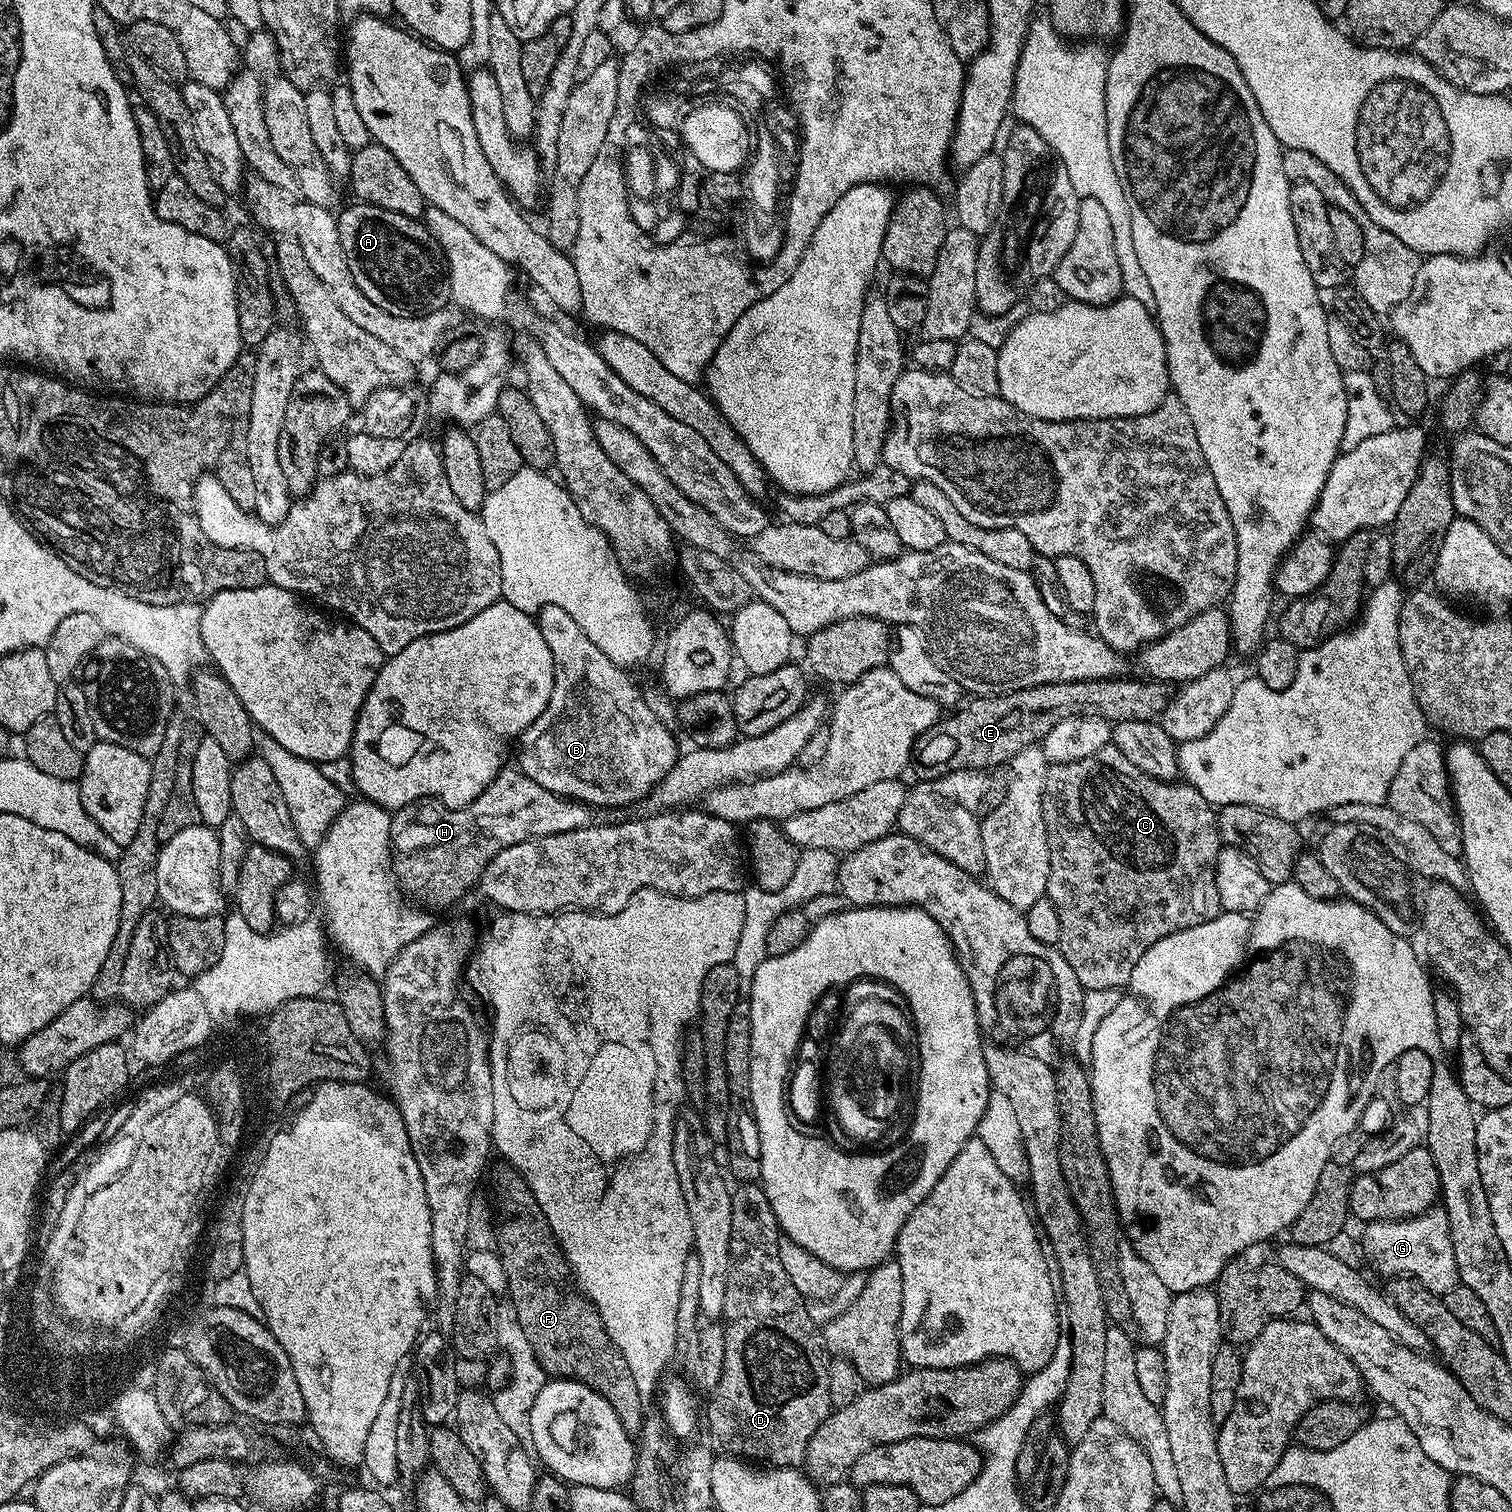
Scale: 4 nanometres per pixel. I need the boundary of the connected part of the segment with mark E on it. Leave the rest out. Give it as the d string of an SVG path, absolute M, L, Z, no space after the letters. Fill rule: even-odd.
M1117 678L1115 680L1079 680L1078 682L1060 682L1060 683L1044 683L1042 686L1027 687L1026 690L1018 690L1011 692L1008 695L998 696L977 696L969 699L967 702L959 707L956 714L948 717L943 717L939 723L932 727L928 731L924 731L923 734L916 739L915 746L913 748L913 756L910 764L912 770L915 770L917 779L920 780L933 780L936 777L944 776L946 773L953 772L958 769L978 769L980 771L991 770L995 767L1001 767L1011 763L1012 758L1015 754L1018 754L1020 750L1029 748L1031 745L1041 743L1050 732L1051 727L1058 725L1063 719L1085 716L1086 718L1102 718L1111 722L1113 725L1121 724L1122 722L1136 722L1138 720L1150 720L1155 721L1157 718L1163 716L1168 701L1170 699L1170 691L1168 692L1169 685L1164 682L1143 682L1139 684L1138 681L1132 680L1127 684L1127 679Z

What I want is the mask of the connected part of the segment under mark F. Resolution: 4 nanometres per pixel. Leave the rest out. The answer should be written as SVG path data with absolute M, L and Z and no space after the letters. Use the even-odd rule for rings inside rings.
M503 1166L492 1176L492 1200L496 1203L496 1212L504 1221L496 1228L496 1244L498 1255L504 1267L504 1283L506 1296L512 1299L510 1311L516 1318L516 1324L522 1330L526 1342L530 1342L530 1350L542 1366L545 1377L557 1380L577 1380L590 1390L602 1394L610 1406L614 1406L614 1414L618 1414L618 1422L629 1434L639 1433L643 1426L646 1407L642 1404L640 1388L634 1383L634 1374L630 1374L630 1366L626 1358L614 1346L610 1334L604 1329L598 1310L587 1296L570 1286L570 1269L564 1259L564 1252L556 1235L550 1230L550 1222L538 1206L530 1186L524 1181L524 1175L511 1166Z

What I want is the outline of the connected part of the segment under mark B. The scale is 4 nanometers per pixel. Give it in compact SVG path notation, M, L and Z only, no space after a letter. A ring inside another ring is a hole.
M546 604L539 609L539 612L538 623L542 630L542 638L546 638L546 646L550 646L550 654L554 654L554 690L550 694L550 702L546 702L546 710L542 710L542 714L538 714L538 718L534 718L532 725L518 738L520 753L517 754L515 763L518 765L519 771L526 774L526 778L538 782L538 786L546 786L546 790L559 796L570 796L574 800L580 800L583 804L591 804L600 810L622 804L633 803L632 805L635 805L651 792L654 785L662 782L662 778L675 766L678 759L674 738L676 736L658 718L654 718L649 707L643 702L641 689L628 677L631 675L619 664L610 662L610 658L606 658L606 654L602 654L602 650L598 650L598 646L594 646L594 642L590 642L590 638L586 638L586 634L582 634L582 630L578 630L578 622L574 622L574 618L570 618L570 614L566 614L566 610L562 610L562 606Z

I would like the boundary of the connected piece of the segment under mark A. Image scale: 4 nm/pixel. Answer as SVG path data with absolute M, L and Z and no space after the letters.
M352 202L349 208L338 212L336 225L342 250L346 254L346 266L350 266L350 274L354 274L358 290L362 290L362 294L366 294L374 306L382 306L382 310L395 316L425 316L428 312L449 307L452 291L444 254L440 251L440 243L419 219L394 214L394 210L382 210L382 206Z

